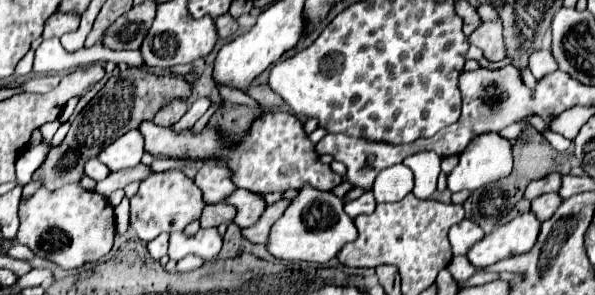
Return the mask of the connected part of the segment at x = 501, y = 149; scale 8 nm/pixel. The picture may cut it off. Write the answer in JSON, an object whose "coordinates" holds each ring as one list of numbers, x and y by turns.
{"coordinates":[[481,134,479,138,473,138,467,146,467,150,459,156,459,164,447,174,447,188,451,192,459,190,475,190,475,186,485,186,491,182,497,182,499,178,505,178,511,174,513,156,511,156,511,142,501,138,499,134]]}

